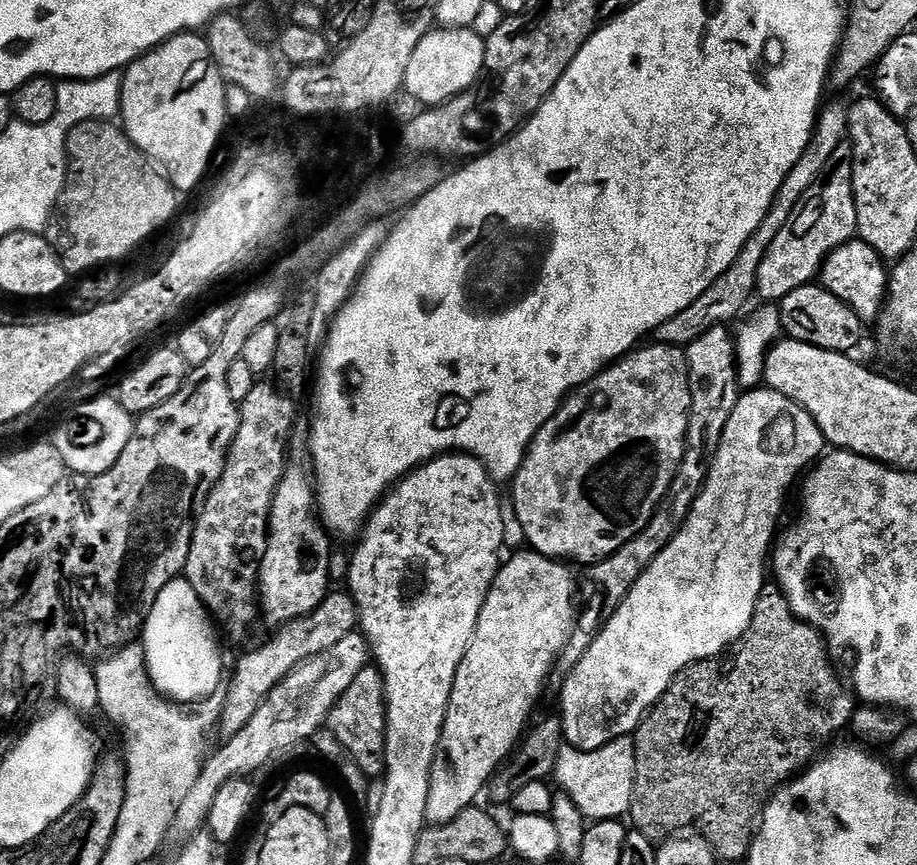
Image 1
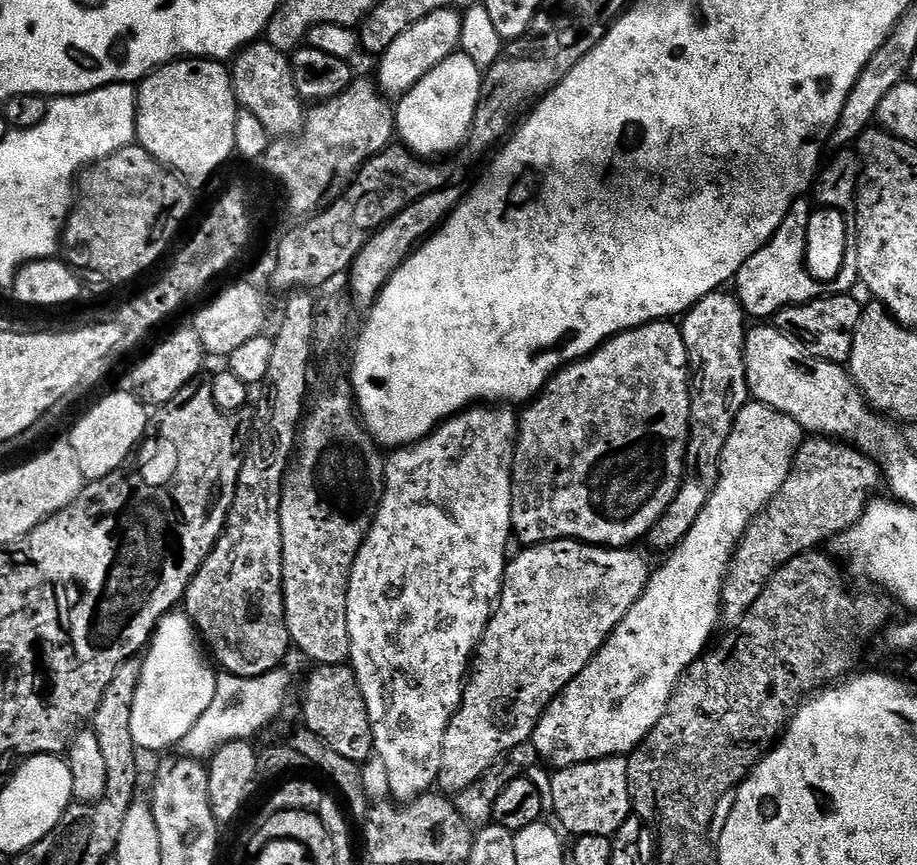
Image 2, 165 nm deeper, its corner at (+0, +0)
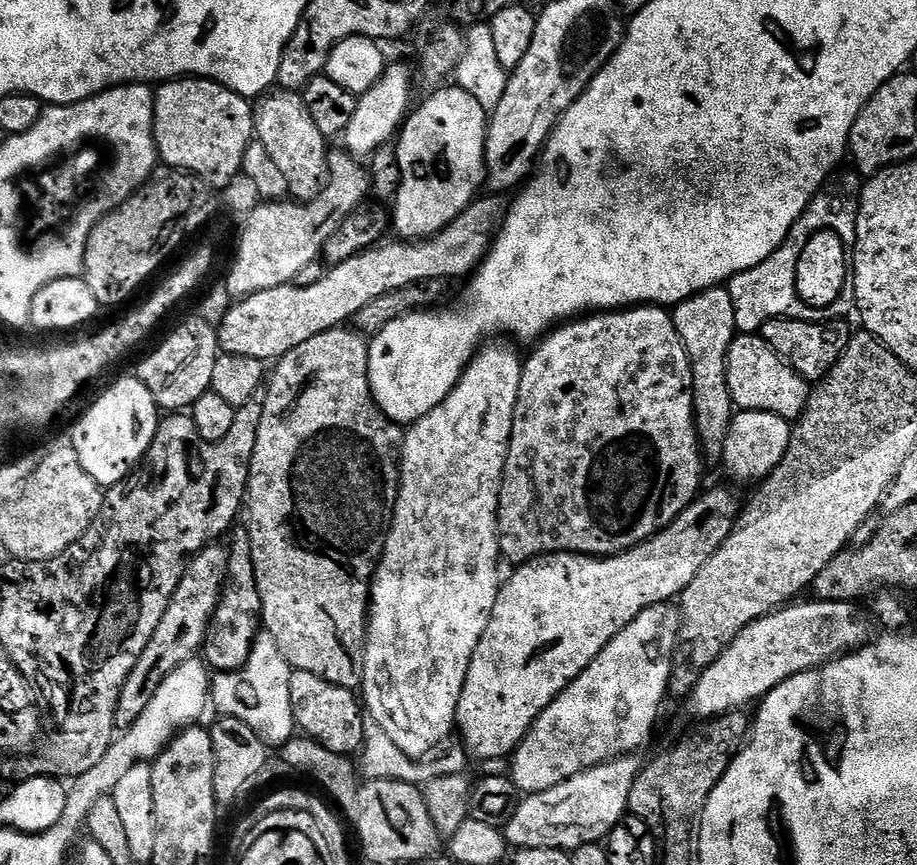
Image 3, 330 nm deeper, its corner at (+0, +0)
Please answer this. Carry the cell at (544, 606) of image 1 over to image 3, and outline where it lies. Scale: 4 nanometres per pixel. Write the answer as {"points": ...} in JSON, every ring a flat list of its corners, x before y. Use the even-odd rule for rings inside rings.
{"points":[[716,488,713,492,706,492,697,495,696,499,682,510,682,514,676,517,676,521,667,524,661,532,656,533,648,540,643,540,642,543,630,550,618,553,617,556,582,556,578,552,549,552,547,556,536,556,532,560,527,560,525,564,519,565,513,571,516,573,509,580,507,577,501,583,500,593,494,602,490,622,486,626,486,630,480,635,478,650,474,650,474,658,470,662,470,670,466,674,466,682,462,686,462,694,456,711,458,736,460,732,461,738,464,739,465,750,463,749,463,751,469,757,472,755,476,760,496,760,499,756,511,757,520,747,520,743,524,741,528,731,532,729,533,722,548,709,552,699,570,681,578,678,578,674,582,674,582,670,586,670,586,666,590,666,594,662,594,658,623,628,630,626,630,622,634,622,634,618,638,618,638,614,642,614,644,608,675,601,680,593,686,590,686,586,690,586,690,582,694,582,694,574,698,574,698,570,702,570,702,566,706,566,706,562,719,550,722,542,726,542,736,517,742,511,741,505,739,503,736,505,735,498,726,489]]}

